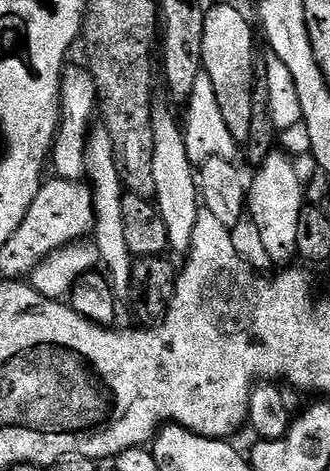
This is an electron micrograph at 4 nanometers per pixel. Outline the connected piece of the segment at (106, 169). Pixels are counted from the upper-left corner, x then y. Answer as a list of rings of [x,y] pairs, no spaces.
[[[102,124],[96,125],[88,133],[83,154],[85,182],[92,194],[92,206],[95,213],[93,241],[100,249],[101,266],[110,281],[116,299],[123,300],[129,295],[133,261],[133,255],[125,242],[125,223],[122,220],[122,200],[125,195],[125,187],[117,168],[111,134]]]

